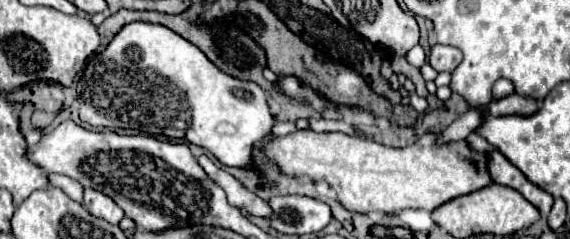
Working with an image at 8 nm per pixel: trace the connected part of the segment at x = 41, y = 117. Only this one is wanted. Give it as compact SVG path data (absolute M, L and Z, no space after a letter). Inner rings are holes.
M36 111L33 113L31 117L32 125L38 129L44 129L49 126L55 118L53 113L45 112L45 111Z

